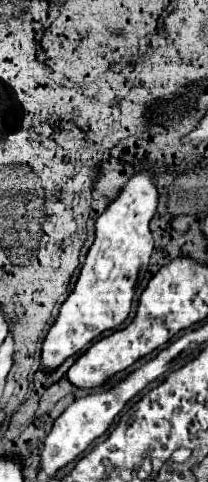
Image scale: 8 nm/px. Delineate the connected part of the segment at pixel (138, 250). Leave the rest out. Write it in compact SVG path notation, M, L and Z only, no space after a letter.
M150 168L134 172L122 186L118 198L106 206L96 218L96 232L90 250L86 252L76 286L66 302L60 306L58 320L48 330L42 346L42 368L54 370L68 356L82 350L90 340L106 330L120 326L132 306L134 290L140 272L146 272L150 252L154 248L150 234L150 220L158 208L158 176Z

